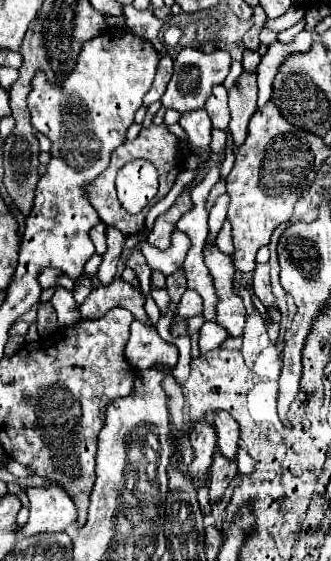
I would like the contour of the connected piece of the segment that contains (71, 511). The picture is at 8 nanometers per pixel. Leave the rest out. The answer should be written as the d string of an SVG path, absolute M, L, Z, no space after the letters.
M27 487L29 497L29 521L23 527L23 535L31 537L37 533L65 531L71 523L77 521L77 509L69 493L55 487Z

